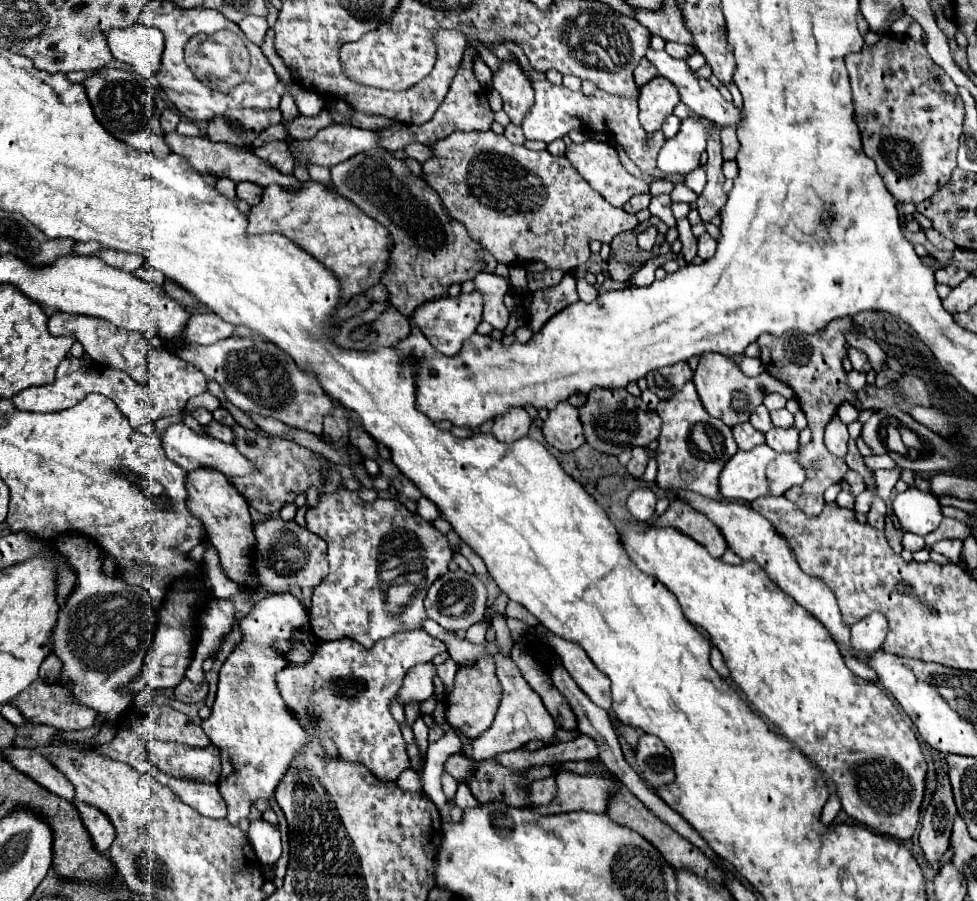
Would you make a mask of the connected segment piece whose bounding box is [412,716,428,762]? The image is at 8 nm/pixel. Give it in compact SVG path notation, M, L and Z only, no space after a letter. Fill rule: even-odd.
M421 716L414 722L412 730L414 730L416 746L418 746L418 750L420 750L420 758L422 758L422 762L424 762L424 758L426 758L426 750L428 750L428 726L424 724L424 720L422 720Z

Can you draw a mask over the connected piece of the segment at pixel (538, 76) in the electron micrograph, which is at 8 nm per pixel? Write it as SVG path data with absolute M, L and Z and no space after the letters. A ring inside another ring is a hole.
M505 42L505 46L511 52L513 52L513 54L515 53L515 56L518 58L523 71L525 72L526 75L529 76L530 80L531 81L540 81L540 80L546 79L545 73L536 72L536 70L534 70L530 66L528 59L526 58L525 54L523 53L523 50L520 47L518 47L517 45L512 45L512 44L514 44L514 43Z

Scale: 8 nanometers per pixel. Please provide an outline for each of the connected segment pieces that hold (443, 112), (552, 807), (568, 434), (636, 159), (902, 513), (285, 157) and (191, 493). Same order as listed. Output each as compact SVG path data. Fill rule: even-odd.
M464 52L464 62L460 64L454 82L450 84L450 90L444 98L444 102L440 104L440 108L436 110L436 114L432 116L432 120L428 120L422 126L414 126L414 124L392 124L388 128L380 128L376 130L380 146L394 152L394 150L402 150L406 144L412 142L420 142L426 146L432 146L436 140L442 140L446 136L450 136L452 132L460 130L460 132L474 132L474 130L490 130L490 124L494 122L494 112L488 104L488 90L484 86L478 84L474 72L472 72L472 58L468 52Z
M570 772L556 774L556 800L546 806L534 806L538 814L564 814L574 810L586 810L594 814L604 814L608 808L608 796L614 790L612 780L600 776L580 776Z
M560 402L554 410L550 410L550 416L544 422L542 432L546 442L560 452L576 450L586 442L578 408L570 406L568 402Z
M548 80L544 82L534 82L534 92L536 92L536 102L532 110L524 116L522 130L526 140L542 140L542 142L552 142L556 138L564 138L570 130L584 130L584 132L602 132L606 136L618 138L622 148L628 152L630 160L644 172L660 178L662 172L656 168L656 156L660 146L666 142L662 132L646 134L644 128L638 122L638 104L636 100L630 98L620 98L620 96L608 96L600 92L600 96L584 96L582 92L568 90L566 86L556 86Z
M908 488L894 498L892 506L904 532L926 536L942 522L940 502L930 492Z
M268 142L260 148L254 148L254 154L258 158L270 162L282 174L292 174L292 170L294 170L294 160L292 160L292 154L290 154L286 142Z
M198 468L188 472L186 488L188 488L188 510L198 520L202 520L208 538L220 556L220 566L224 574L240 586L248 584L248 564L252 564L248 552L252 552L252 544L256 544L256 538L252 536L254 524L246 500L234 490L234 486L222 472L210 468Z

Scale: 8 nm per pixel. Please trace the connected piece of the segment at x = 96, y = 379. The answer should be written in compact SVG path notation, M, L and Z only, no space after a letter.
M150 348L147 354L148 384L134 382L126 372L110 368L110 366L90 366L86 358L66 358L60 362L56 370L56 380L48 386L32 386L16 396L12 396L12 404L18 410L26 412L60 412L66 410L80 400L86 398L86 394L102 394L120 408L120 412L128 418L132 428L140 428L142 424L154 422L162 416L176 416L184 410L186 402L192 396L198 396L206 392L206 380L204 374L186 360L180 360L174 352L166 348Z

